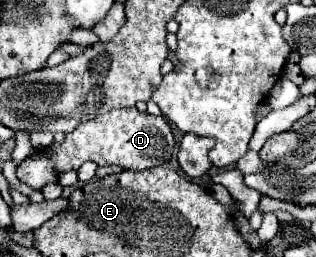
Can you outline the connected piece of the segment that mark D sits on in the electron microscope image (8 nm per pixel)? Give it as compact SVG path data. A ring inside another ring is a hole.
M136 107L114 109L110 113L98 115L92 121L80 123L72 133L66 135L62 145L54 143L48 149L38 151L22 165L18 165L18 179L34 189L42 189L46 183L56 183L58 175L70 169L80 169L82 163L94 161L100 167L118 165L122 169L150 169L158 167L172 157L174 135L164 117L154 117L150 113L140 113Z

